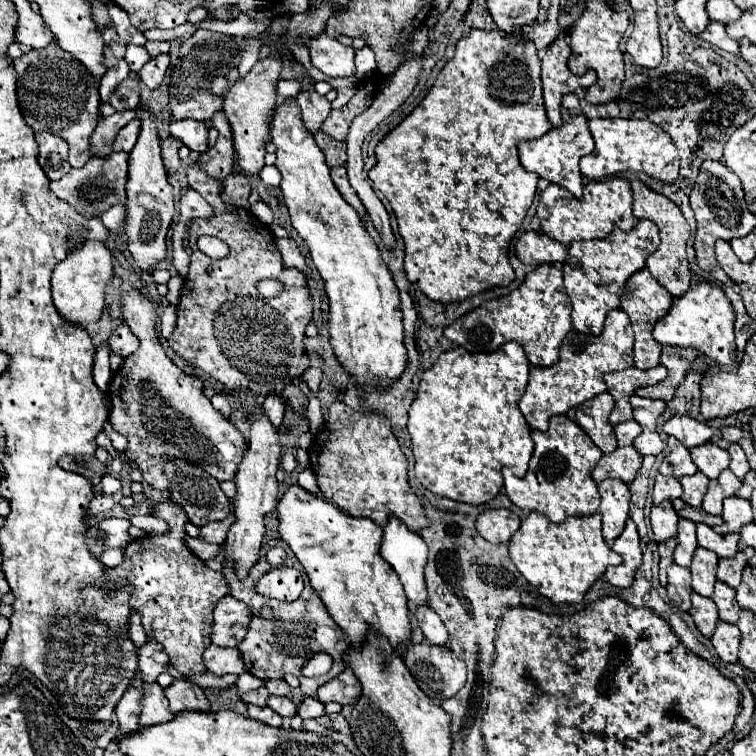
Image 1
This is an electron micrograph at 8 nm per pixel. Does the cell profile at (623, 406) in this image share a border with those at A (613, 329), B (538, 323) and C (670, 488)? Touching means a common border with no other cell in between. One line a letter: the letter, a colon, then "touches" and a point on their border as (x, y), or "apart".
A: touches (611, 371)
B: apart
C: apart

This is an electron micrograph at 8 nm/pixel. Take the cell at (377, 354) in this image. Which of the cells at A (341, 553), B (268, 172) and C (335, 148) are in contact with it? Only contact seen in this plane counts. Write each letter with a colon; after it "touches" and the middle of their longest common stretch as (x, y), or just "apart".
A: apart
B: touches (280, 175)
C: touches (321, 150)

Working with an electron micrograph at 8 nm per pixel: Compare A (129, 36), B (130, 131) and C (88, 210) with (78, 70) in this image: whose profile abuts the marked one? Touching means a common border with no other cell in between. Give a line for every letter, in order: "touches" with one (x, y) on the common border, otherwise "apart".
A: apart
B: apart
C: touches (84, 164)

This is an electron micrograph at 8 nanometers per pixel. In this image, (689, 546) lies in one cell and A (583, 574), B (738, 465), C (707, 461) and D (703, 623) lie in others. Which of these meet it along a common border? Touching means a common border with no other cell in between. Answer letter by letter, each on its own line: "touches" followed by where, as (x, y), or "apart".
A: apart
B: apart
C: apart
D: apart

